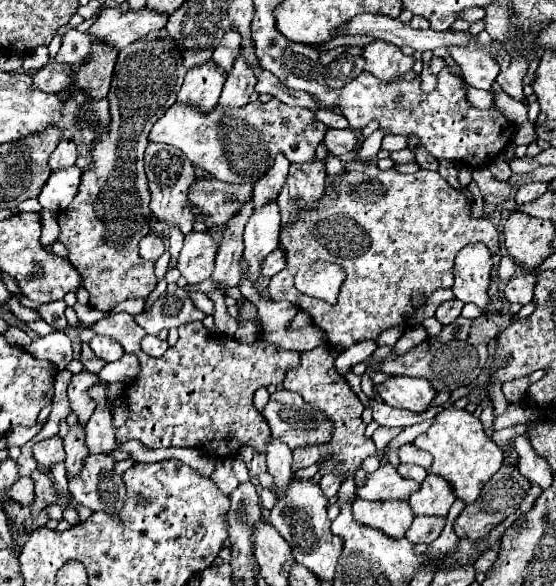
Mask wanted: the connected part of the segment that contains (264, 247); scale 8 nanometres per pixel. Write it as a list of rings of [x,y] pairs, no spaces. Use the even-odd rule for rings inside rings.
[[[269,202],[263,208],[255,208],[249,222],[245,224],[245,250],[243,256],[249,264],[249,276],[253,282],[259,278],[259,264],[263,256],[279,246],[281,216],[277,202]]]

